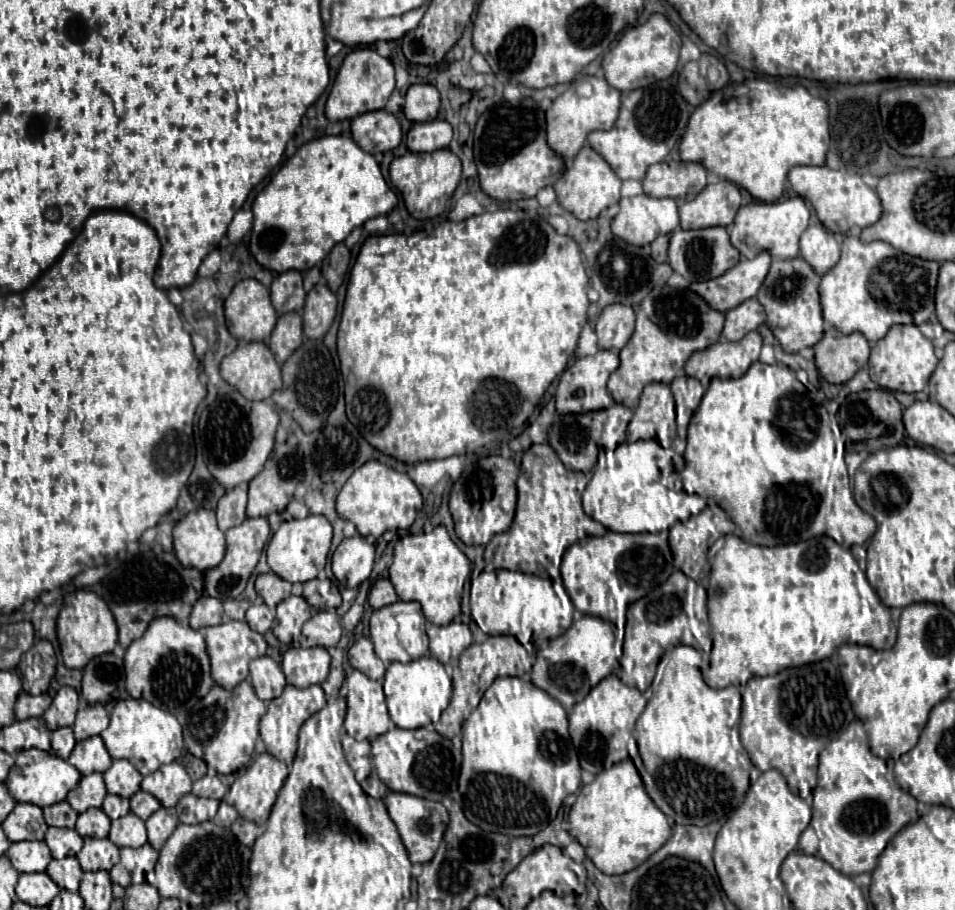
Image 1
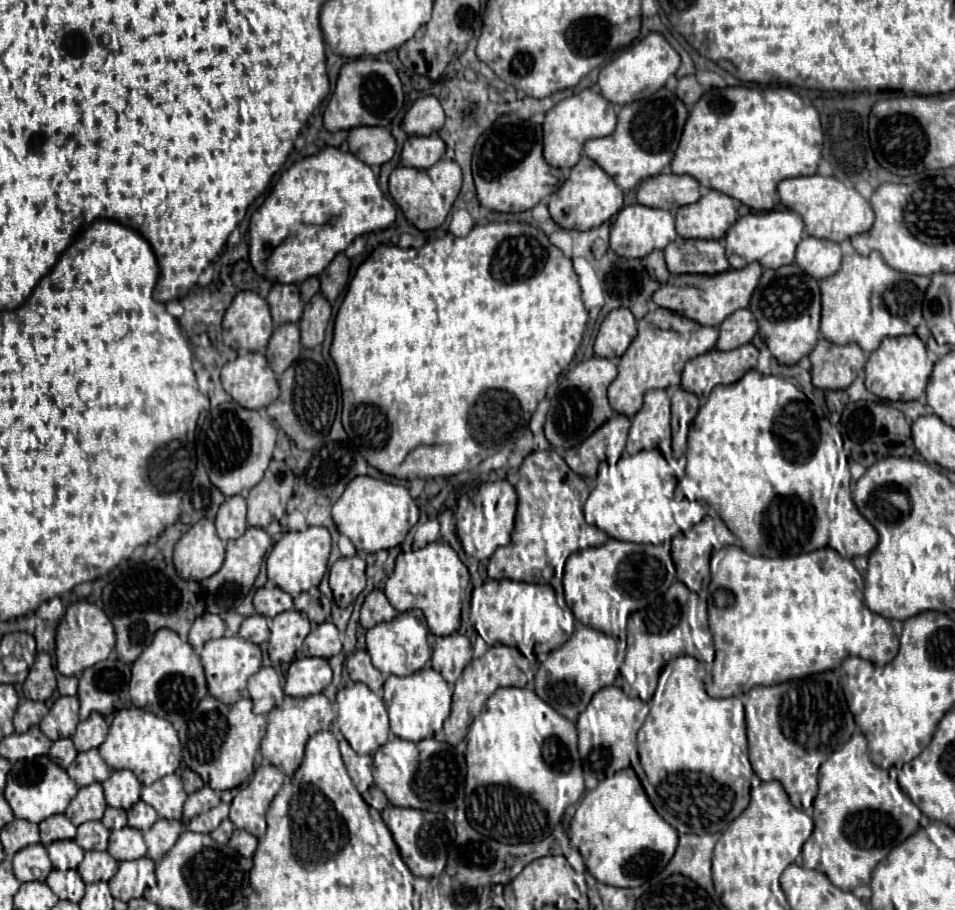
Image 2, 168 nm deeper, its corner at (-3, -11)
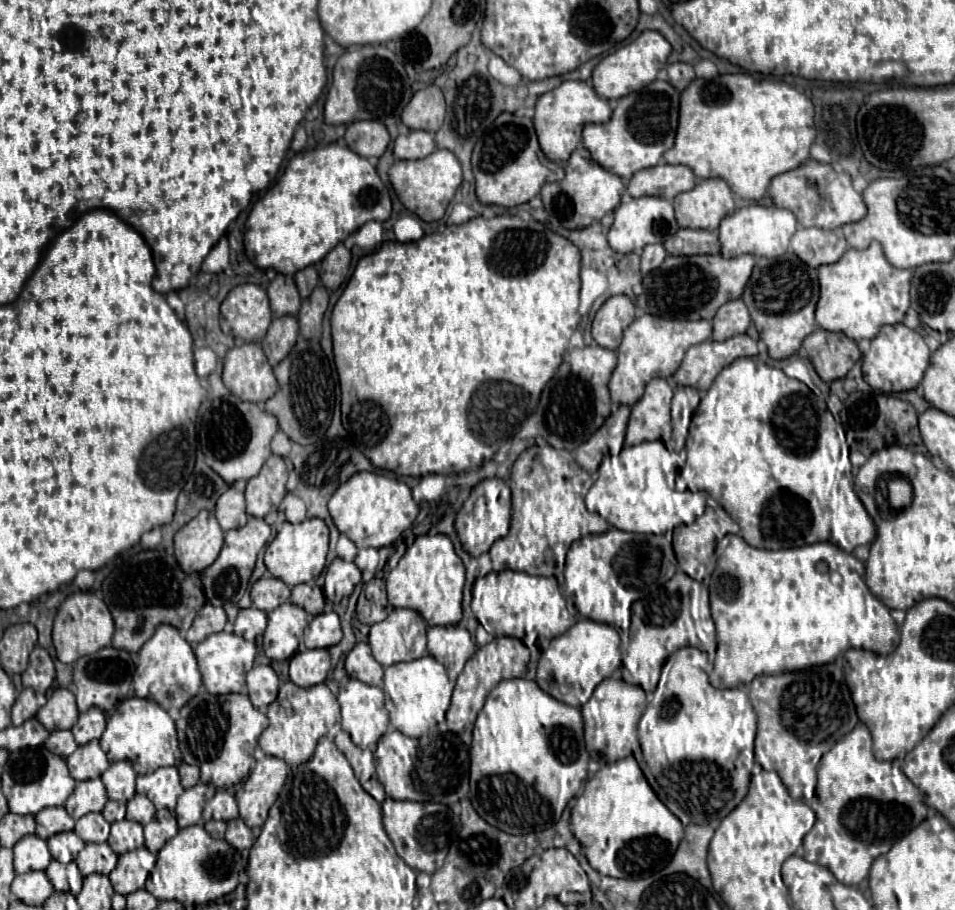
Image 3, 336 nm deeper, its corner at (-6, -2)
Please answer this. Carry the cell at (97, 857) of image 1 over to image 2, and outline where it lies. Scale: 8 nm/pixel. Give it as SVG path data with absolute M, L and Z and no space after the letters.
M85 852L83 862L79 864L77 872L81 874L85 884L101 882L101 880L111 880L113 874L117 872L119 862L109 854L109 852Z

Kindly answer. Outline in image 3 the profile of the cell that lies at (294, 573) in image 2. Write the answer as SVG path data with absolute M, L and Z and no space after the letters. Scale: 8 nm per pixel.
M306 519L298 525L292 525L286 521L282 525L282 529L278 531L278 535L274 537L274 541L266 547L264 563L266 563L268 571L290 587L316 579L326 565L328 535L330 535L330 531L322 519Z

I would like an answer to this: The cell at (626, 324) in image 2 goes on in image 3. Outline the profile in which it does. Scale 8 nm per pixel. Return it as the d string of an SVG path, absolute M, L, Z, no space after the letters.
M626 295L610 297L592 321L592 337L600 347L616 349L622 341L624 329L634 319L634 303Z

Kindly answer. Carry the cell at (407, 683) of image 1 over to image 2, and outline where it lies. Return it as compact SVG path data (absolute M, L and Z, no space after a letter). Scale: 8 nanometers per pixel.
M423 668L411 676L389 676L383 684L383 700L389 712L391 732L397 738L419 742L423 738L433 738L441 730L445 718L451 712L451 690L443 676L433 668Z

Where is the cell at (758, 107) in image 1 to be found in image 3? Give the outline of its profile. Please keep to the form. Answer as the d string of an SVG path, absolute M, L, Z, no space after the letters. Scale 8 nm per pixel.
M747 73L725 74L710 81L694 79L694 83L690 83L686 91L682 91L676 143L670 151L666 151L664 159L670 165L690 167L698 179L726 179L726 183L730 183L730 189L738 197L758 201L766 195L770 179L774 175L792 171L810 159L810 147L814 139L814 105L804 93L796 91L784 81L754 79L754 76Z

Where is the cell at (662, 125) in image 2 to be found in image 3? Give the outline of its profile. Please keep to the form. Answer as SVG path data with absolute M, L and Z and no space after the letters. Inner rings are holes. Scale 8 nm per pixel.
M654 81L648 87L618 99L614 115L608 123L584 127L584 147L590 151L592 159L614 171L618 177L632 177L636 171L658 165L660 157L674 145L678 129L680 93L668 81ZM670 99L672 99L672 119L670 119Z

